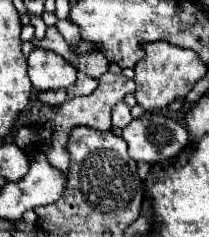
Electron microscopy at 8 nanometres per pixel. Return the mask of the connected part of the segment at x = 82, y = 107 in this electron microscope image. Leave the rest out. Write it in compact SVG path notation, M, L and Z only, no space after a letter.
M104 73L98 79L98 87L94 89L94 93L90 93L88 97L74 97L66 103L60 103L56 107L50 107L46 103L32 103L28 117L30 117L30 127L36 131L36 147L46 155L46 159L50 161L52 167L60 169L64 175L68 175L68 151L66 151L66 143L68 143L68 135L72 127L78 125L86 125L86 127L94 127L100 131L109 131L112 128L111 113L116 103L124 100L129 93L134 93L136 84L122 73L114 75L114 73Z

